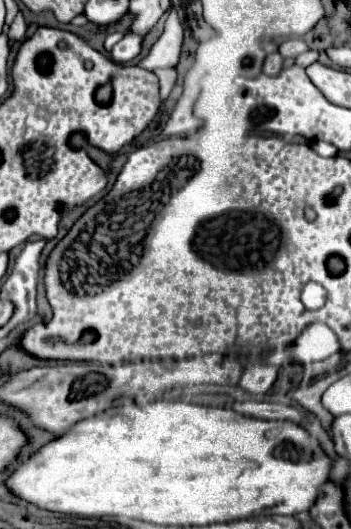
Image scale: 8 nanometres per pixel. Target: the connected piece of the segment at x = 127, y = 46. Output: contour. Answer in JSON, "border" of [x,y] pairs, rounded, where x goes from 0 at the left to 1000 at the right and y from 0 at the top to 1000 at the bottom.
{"border":[[[365,59],[319,93],[319,108],[325,115],[342,115],[342,119],[359,119],[382,108],[393,108],[405,96],[405,70],[382,59]]]}

